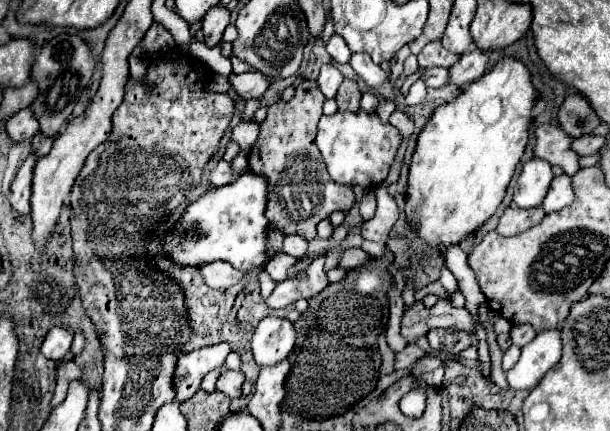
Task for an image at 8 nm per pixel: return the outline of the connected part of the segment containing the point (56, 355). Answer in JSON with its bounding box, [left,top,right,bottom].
[42,328,72,360]

